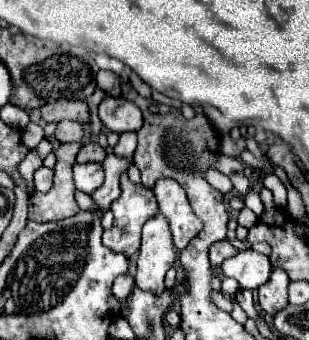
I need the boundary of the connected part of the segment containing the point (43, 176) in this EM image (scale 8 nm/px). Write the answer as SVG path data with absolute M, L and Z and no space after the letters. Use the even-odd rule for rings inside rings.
M41 166L37 172L35 172L35 190L39 190L39 192L47 192L51 186L53 186L53 176L55 176L55 172L53 172L53 168L45 168L45 166Z

